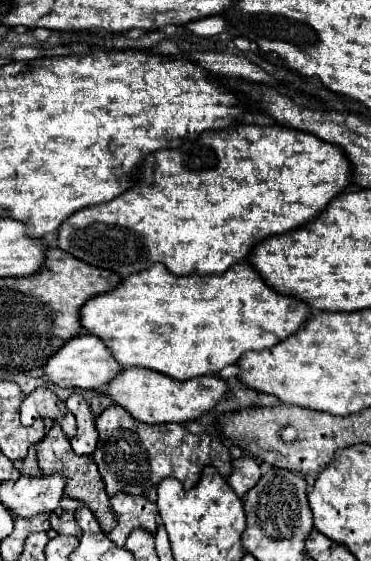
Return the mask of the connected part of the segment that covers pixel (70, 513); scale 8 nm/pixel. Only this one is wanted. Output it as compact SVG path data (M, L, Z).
M64 497L64 501L58 507L58 511L54 511L50 515L50 525L52 525L52 529L56 533L60 533L60 535L74 535L74 537L82 535L80 525L74 519L76 507L80 507L80 501L72 501L72 499Z

